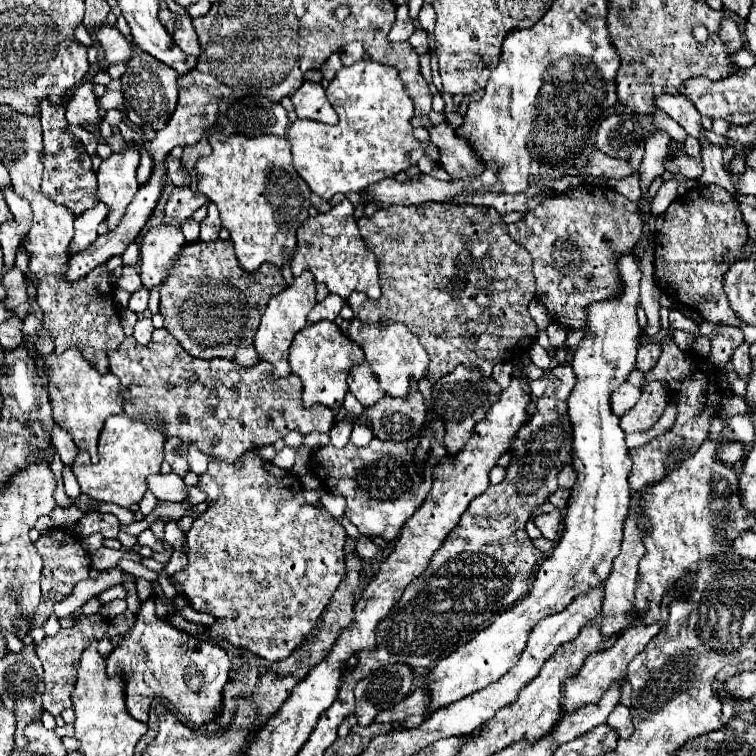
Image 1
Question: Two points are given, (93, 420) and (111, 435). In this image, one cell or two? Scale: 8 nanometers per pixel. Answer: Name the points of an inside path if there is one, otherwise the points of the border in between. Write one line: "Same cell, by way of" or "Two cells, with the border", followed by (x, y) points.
Two cells, with the border (79, 451), (88, 453), (91, 461), (97, 463), (99, 460), (99, 437), (104, 429), (104, 424), (110, 416), (121, 414), (123, 411)

